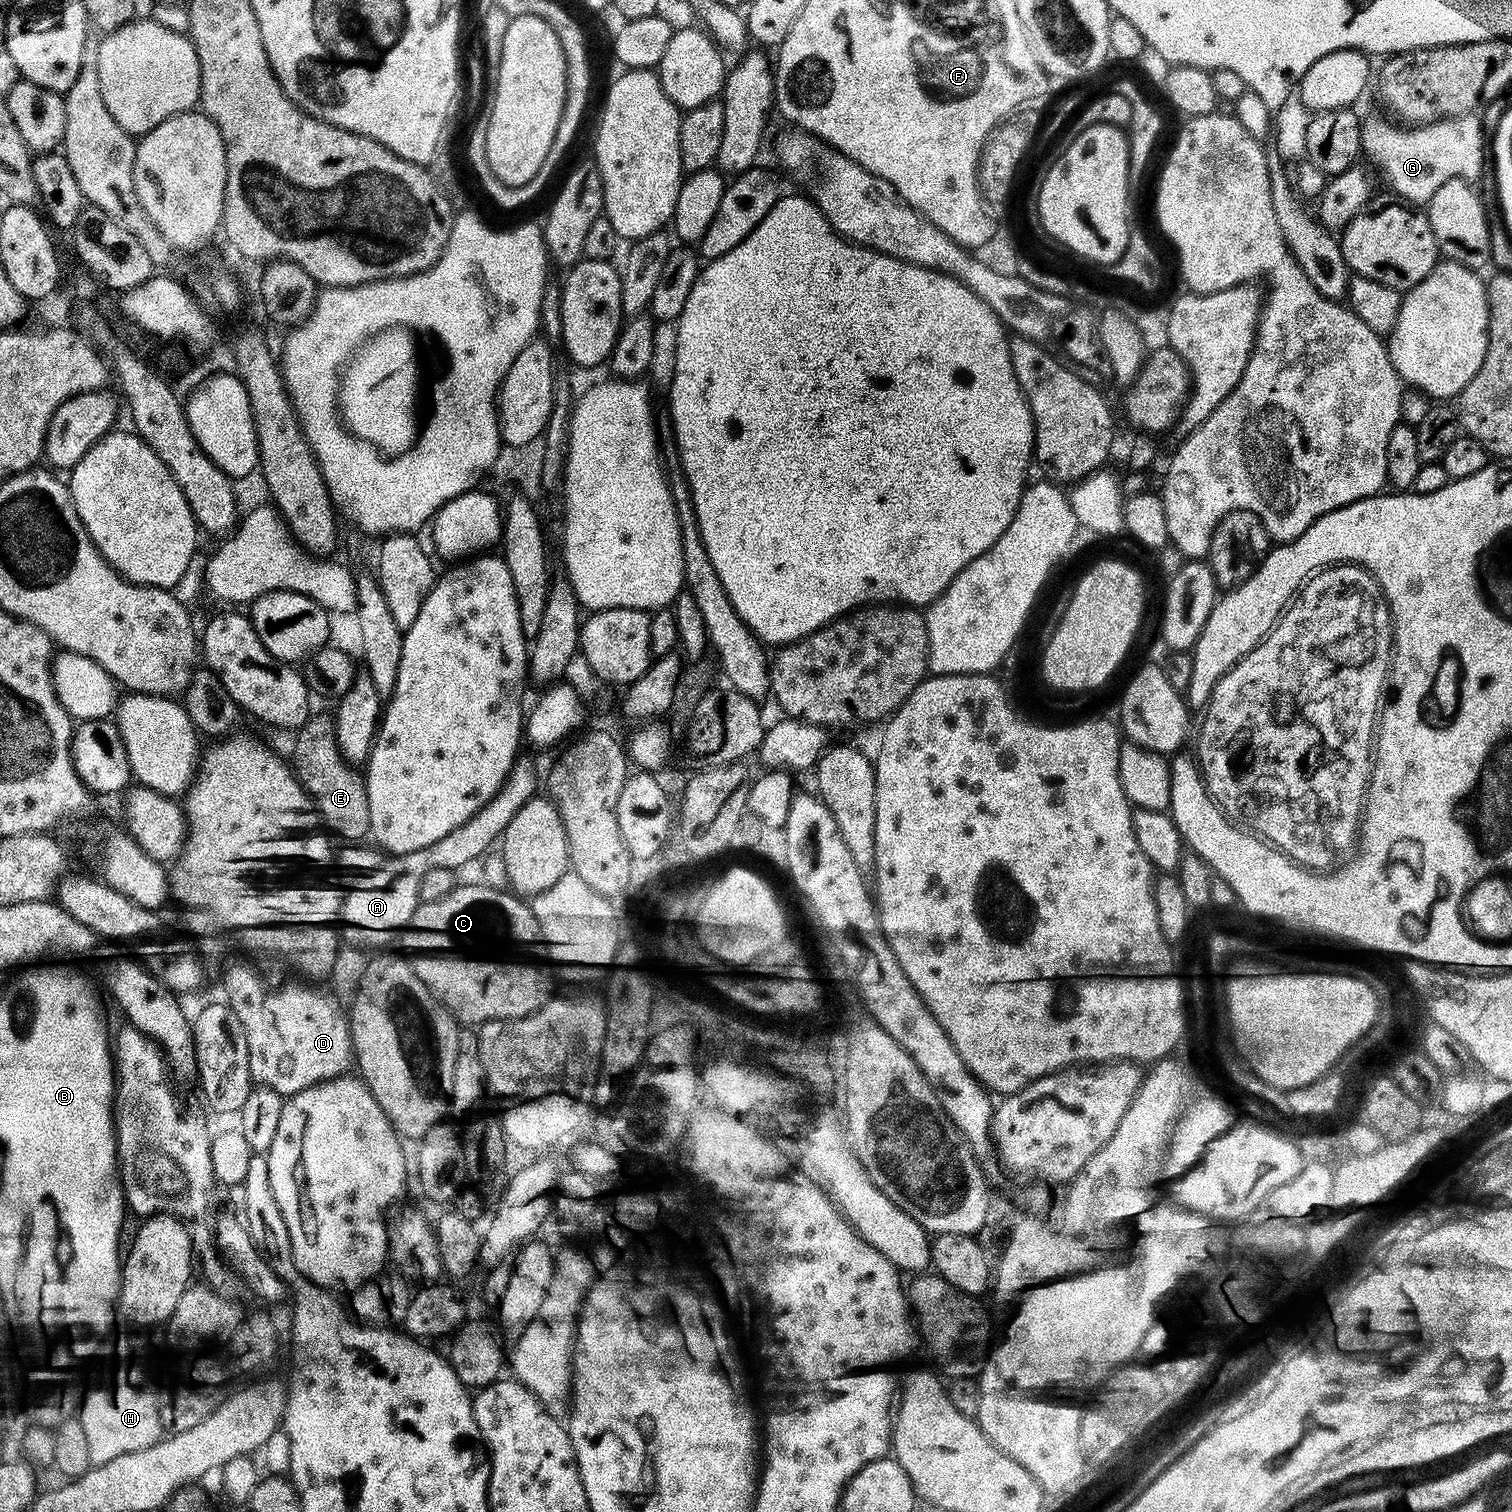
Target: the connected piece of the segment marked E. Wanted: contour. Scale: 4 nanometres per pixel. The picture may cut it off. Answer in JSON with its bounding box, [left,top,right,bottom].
[290,715,371,841]

